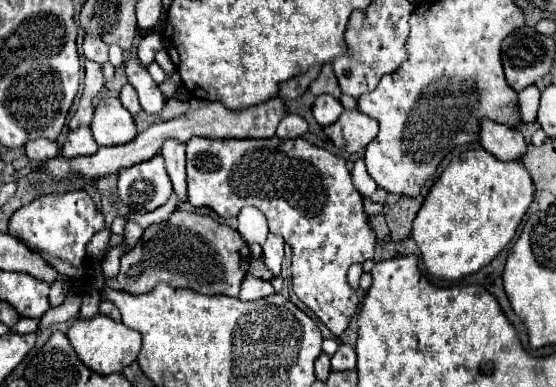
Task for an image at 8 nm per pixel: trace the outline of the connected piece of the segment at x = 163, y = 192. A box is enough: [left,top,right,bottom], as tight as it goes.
[116,156,172,214]

